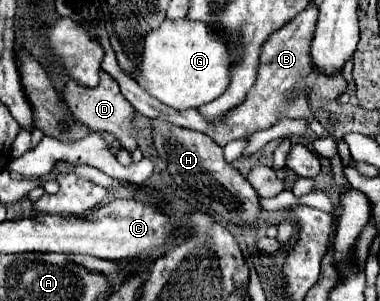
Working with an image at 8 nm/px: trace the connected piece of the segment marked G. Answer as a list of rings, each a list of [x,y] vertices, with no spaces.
[[[188,18],[180,20],[166,20],[158,30],[152,30],[146,36],[144,42],[144,54],[142,62],[138,64],[138,76],[142,90],[146,90],[150,96],[158,98],[162,104],[176,108],[176,110],[186,110],[186,108],[200,108],[212,100],[216,100],[224,90],[228,88],[228,74],[230,74],[232,62],[228,58],[228,46],[224,46],[224,38],[216,38],[204,22],[190,22]]]

